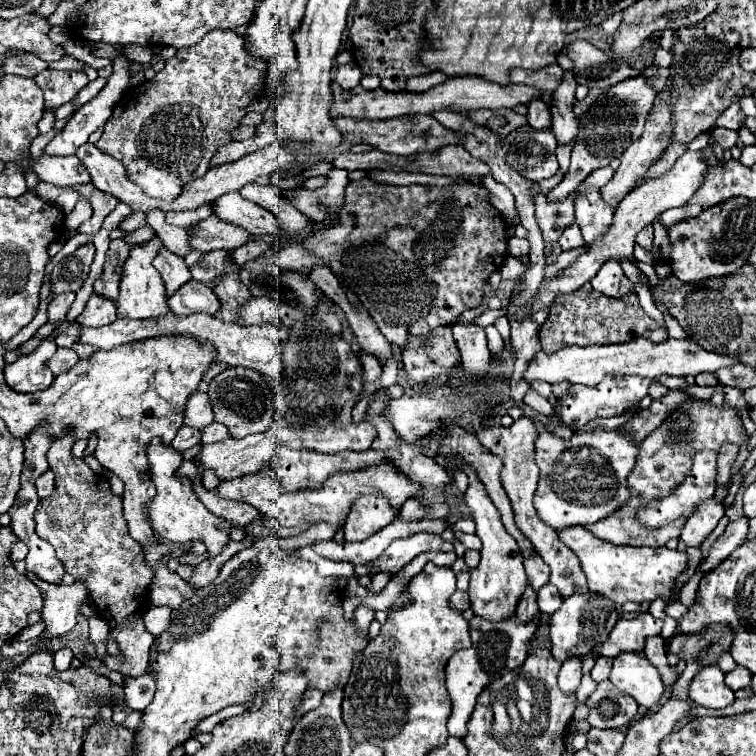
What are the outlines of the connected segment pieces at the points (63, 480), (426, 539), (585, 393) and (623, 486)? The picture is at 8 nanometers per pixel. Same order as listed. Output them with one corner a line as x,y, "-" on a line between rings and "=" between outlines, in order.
60,437
48,451
50,469
56,475
56,489
46,501
38,503
34,515
36,535
56,549
56,557
68,575
82,579
92,573
86,581
92,605
110,623
110,637
114,637
126,657
126,661
106,661
106,667
128,677
140,677
146,673
148,653
154,643
154,635
142,623
144,613
150,609
148,585
152,581
152,569
144,563
142,545
128,533
122,497
116,497
109,482
100,479
84,459
72,455
72,445
72,437
=
418,533
408,539
398,539
392,541
392,545
372,563
368,563
376,571
390,571
398,573
406,563
410,563
416,555
424,551
440,551
442,549
442,539
440,535
430,535
430,533
=
607,375
602,383
598,383
596,387
570,385
568,391
558,399
560,401
558,417
572,431
580,431
588,421
594,421
600,417
616,417
616,415
622,415
624,411
632,409
632,407
638,407
638,403
648,395
648,387
652,383
656,383
656,379
644,379
640,376
614,377
=
596,425
586,433
574,433
568,441
560,439
552,433
542,433
536,439
536,463
540,467
540,481
534,493
534,507
540,519
552,529
572,527
572,525
592,525
604,517
616,513
630,501
628,489
628,473
632,473
636,463
638,443
632,441
630,433
622,433
620,429
606,429
604,425

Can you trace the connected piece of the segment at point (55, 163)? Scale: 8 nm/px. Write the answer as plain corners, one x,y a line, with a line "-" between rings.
42,155
32,165
34,165
34,171
40,177
40,181
52,183
60,189
76,187
76,185
92,181
88,177
86,167
78,161
76,155
72,155
72,157
46,157
46,155

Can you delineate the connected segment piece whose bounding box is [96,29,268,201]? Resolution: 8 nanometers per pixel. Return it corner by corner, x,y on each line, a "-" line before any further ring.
212,31
200,43
180,49
166,67
156,73
154,79
128,87
122,99
114,105
112,117
104,125
104,133
96,143
98,149
110,153
124,163
128,179
136,183
148,197
162,201
176,201
188,181
204,177
210,169
210,161
220,145
228,145
232,129
236,129
242,117
248,113
248,105
254,97
262,95
262,83
268,71
264,59
256,59
246,49
246,37
236,31

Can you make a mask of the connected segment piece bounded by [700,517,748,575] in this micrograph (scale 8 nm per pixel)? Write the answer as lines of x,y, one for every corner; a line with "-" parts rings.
740,517
736,521
730,521
726,531
714,541
708,559
704,559
700,563
702,573
706,575
708,571
712,571
714,567
718,567
736,547
740,547
748,537
748,517

